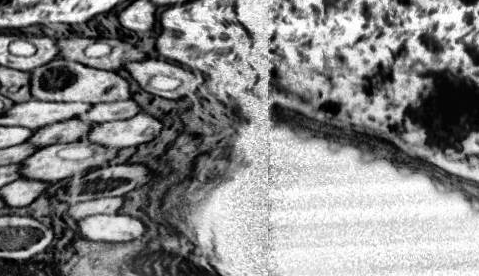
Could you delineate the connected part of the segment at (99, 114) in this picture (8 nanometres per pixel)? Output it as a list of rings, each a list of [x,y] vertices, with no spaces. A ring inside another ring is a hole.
[[[135,100],[105,102],[105,104],[95,104],[91,108],[91,112],[87,112],[87,116],[81,116],[81,118],[103,124],[103,122],[111,122],[111,120],[127,120],[139,112],[141,112],[141,106]]]

